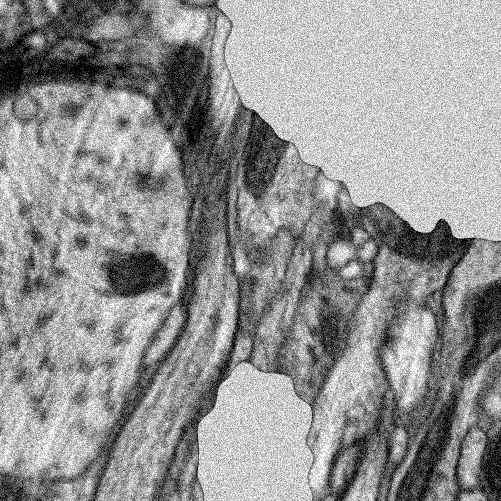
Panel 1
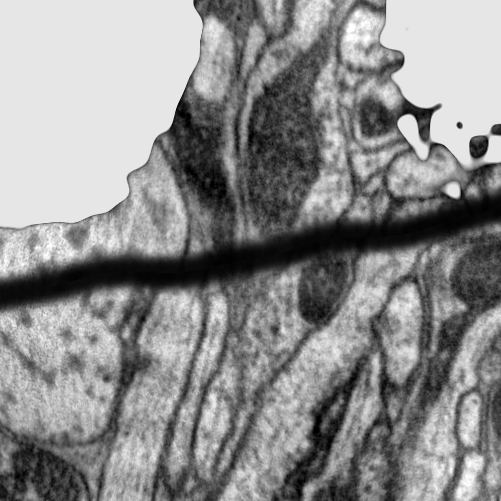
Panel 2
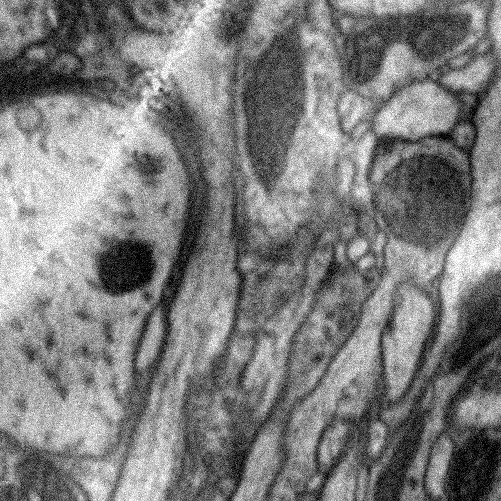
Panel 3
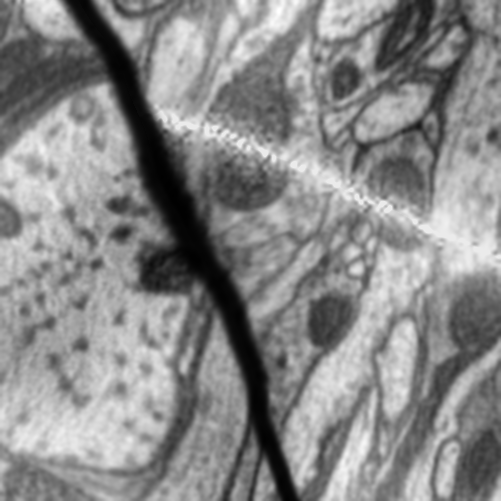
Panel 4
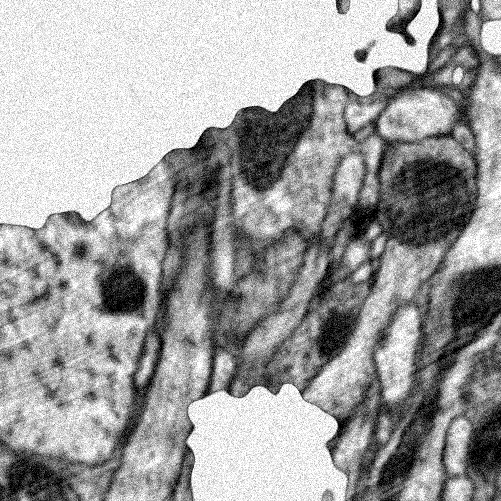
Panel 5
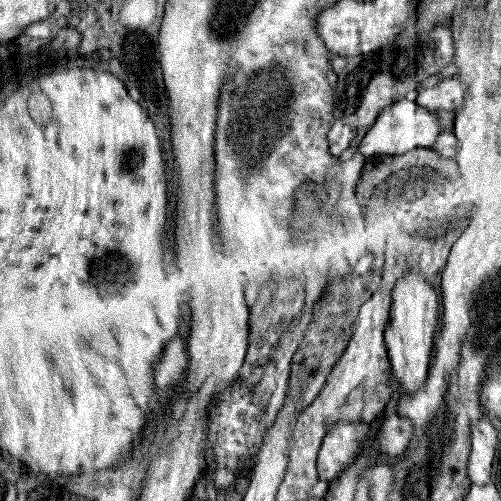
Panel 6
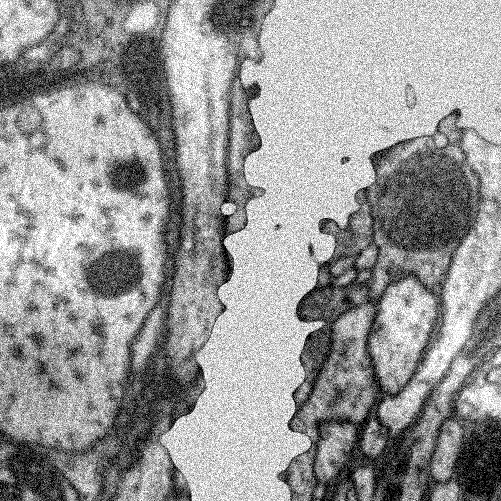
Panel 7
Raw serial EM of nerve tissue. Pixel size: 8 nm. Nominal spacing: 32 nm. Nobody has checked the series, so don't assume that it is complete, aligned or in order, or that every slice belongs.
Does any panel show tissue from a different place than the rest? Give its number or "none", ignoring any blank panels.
none

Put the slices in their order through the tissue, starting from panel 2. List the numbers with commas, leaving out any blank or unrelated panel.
2, 4, 5, 1, 3, 6, 7

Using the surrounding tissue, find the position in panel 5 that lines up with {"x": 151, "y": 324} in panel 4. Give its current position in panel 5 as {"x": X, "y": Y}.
{"x": 116, "y": 345}

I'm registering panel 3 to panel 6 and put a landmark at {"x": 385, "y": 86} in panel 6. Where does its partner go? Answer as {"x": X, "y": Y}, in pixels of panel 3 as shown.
{"x": 404, "y": 58}

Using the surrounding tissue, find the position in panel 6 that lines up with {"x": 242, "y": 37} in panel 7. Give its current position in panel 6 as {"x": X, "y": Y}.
{"x": 237, "y": 50}

